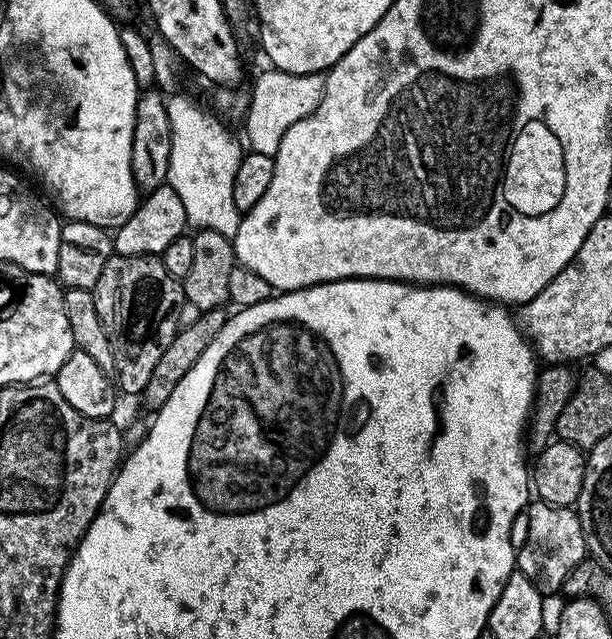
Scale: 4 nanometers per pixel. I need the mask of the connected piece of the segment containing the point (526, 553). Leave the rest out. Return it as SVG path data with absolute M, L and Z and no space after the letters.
M531 502L525 509L525 520L526 516L527 537L524 538L523 545L518 545L515 554L517 570L525 574L529 582L533 582L537 591L544 594L558 593L574 568L589 556L578 511L574 507L562 508Z

